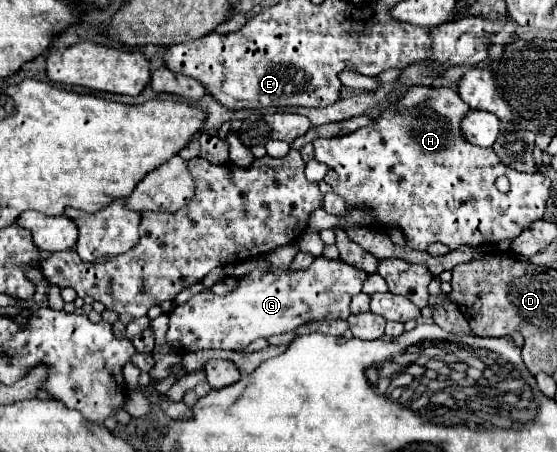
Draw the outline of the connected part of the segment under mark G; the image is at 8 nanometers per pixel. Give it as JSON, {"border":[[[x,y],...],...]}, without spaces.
{"border":[[[315,259],[305,271],[259,271],[239,279],[239,285],[229,295],[213,295],[203,291],[193,295],[187,303],[177,305],[169,313],[167,343],[177,351],[225,349],[243,351],[255,339],[281,335],[297,329],[309,321],[347,319],[351,297],[361,293],[367,273],[343,261]]]}

